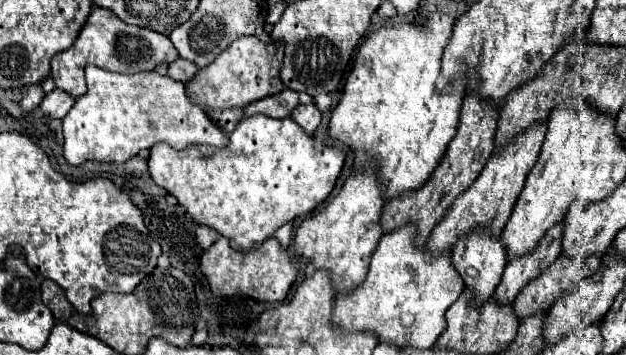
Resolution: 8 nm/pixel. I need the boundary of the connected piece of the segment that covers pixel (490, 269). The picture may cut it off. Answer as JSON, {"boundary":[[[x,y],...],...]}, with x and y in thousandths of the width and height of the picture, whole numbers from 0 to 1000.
{"boundary":[[[756,648],[752,659],[743,659],[724,699],[724,749],[740,783],[743,811],[752,817],[759,862],[768,862],[768,851],[778,851],[781,834],[788,834],[800,789],[800,772],[807,761],[807,744],[810,727],[807,727],[807,699],[800,693],[800,670],[788,670],[768,648]]]}

